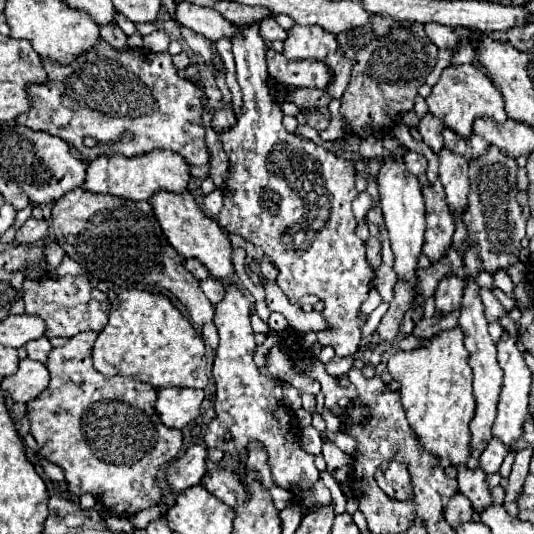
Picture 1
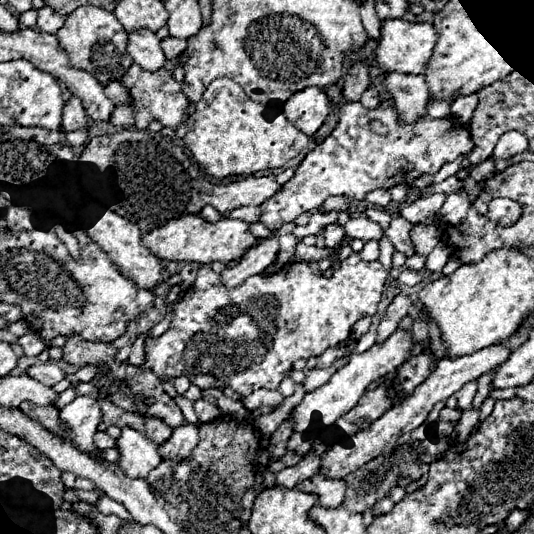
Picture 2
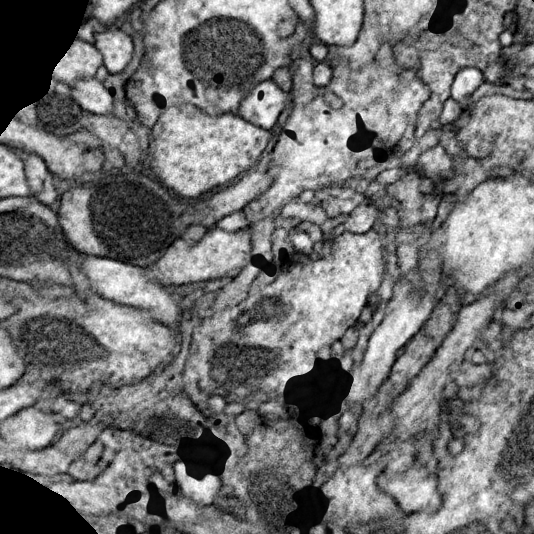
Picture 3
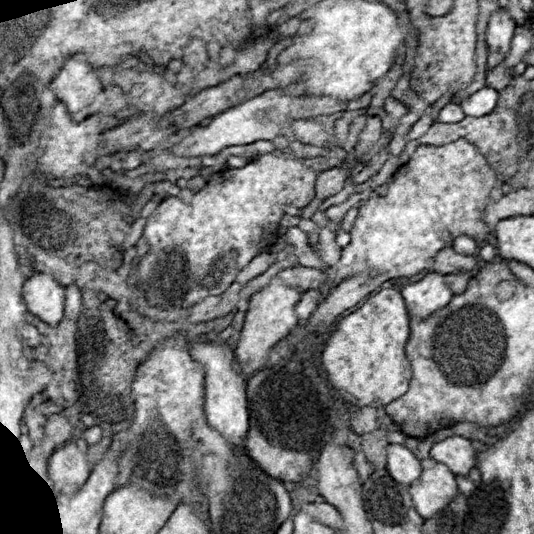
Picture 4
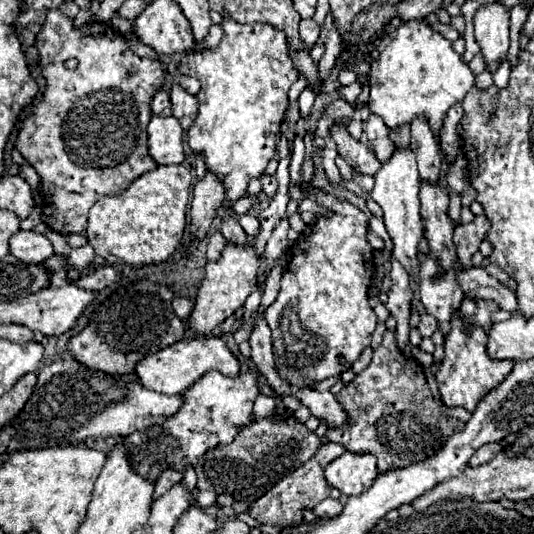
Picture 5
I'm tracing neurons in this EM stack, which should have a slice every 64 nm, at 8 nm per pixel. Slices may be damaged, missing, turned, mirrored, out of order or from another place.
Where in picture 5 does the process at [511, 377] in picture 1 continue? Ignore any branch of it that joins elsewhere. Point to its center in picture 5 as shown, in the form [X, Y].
[491, 24]

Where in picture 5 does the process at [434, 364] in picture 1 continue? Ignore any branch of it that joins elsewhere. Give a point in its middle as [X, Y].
[413, 71]

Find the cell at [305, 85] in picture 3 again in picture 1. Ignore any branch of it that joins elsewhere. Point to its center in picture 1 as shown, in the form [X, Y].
[188, 471]

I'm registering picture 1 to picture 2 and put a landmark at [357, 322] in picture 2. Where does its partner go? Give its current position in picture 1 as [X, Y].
[368, 294]

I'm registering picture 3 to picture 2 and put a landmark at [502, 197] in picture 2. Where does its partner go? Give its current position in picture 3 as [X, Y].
[472, 133]

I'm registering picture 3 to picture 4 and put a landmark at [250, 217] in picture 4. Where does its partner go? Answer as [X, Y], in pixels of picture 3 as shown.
[314, 292]

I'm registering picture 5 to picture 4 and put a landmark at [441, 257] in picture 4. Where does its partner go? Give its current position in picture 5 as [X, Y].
[189, 110]

